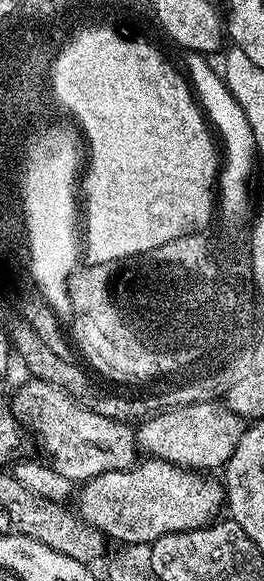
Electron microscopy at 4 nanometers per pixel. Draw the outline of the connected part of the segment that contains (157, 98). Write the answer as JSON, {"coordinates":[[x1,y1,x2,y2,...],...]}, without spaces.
{"coordinates":[[114,26,83,27,65,41,67,44,58,53,53,53,54,61,48,64,48,92,54,95,55,102,82,127,80,132,84,137,84,148,87,153,90,151,90,165,85,165,84,179,80,184,80,192,84,197,84,260,87,265,106,263,114,266,127,258,149,254,154,248,164,246,164,242,172,242,172,238,180,238,189,232,201,233,202,227,209,222,210,215,214,216,216,212,216,181,219,175,220,152,217,147,214,149,216,140,212,135,211,125,199,107,187,77,173,64,174,69,148,41,142,38,128,40,126,37,118,40,118,33,119,29]]}

